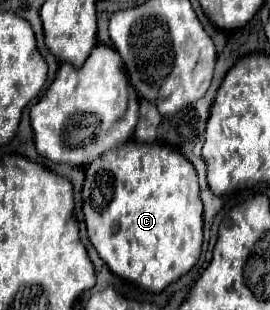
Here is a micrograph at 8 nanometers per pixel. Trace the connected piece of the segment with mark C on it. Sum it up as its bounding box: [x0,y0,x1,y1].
[82,140,204,292]

